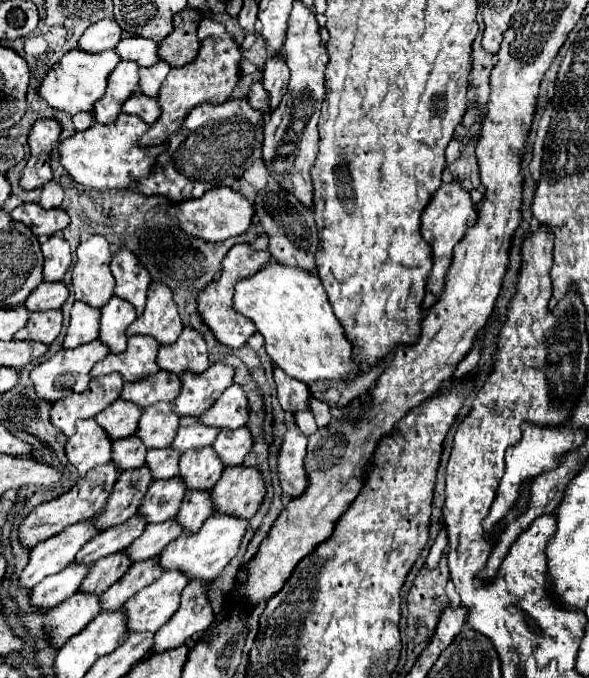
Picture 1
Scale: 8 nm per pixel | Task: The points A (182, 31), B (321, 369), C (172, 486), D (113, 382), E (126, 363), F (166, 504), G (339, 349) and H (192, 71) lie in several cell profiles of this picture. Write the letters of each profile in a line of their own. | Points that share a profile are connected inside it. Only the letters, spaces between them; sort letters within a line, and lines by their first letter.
A
B G
C F
D
E
H

